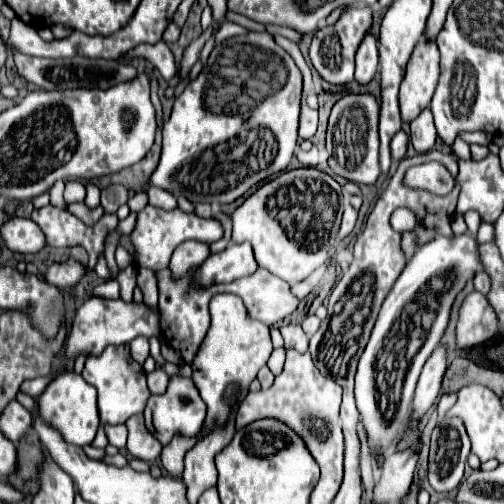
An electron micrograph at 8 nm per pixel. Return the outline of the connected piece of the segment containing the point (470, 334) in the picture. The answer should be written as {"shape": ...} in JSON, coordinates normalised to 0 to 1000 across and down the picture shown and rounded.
{"shape":[[[935,579],[911,623],[907,639],[907,687],[919,694],[954,687],[974,675],[990,655],[990,631],[978,607],[950,579]]]}

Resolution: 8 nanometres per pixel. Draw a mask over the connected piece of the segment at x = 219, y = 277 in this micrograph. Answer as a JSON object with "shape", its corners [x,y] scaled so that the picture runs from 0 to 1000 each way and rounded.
{"shape":[[[458,480],[442,500],[419,504],[399,524],[391,556],[395,556],[395,563],[462,560],[466,552],[502,544],[502,536],[510,536],[510,520],[506,520],[498,484],[494,480],[482,480],[482,484]]]}

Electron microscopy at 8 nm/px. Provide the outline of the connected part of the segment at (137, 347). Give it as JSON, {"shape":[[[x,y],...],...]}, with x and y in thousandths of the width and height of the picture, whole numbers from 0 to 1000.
{"shape":[[[272,671],[264,679],[256,679],[256,694],[260,694],[260,710],[276,722],[288,718],[288,710],[296,706],[296,675],[292,671]]]}

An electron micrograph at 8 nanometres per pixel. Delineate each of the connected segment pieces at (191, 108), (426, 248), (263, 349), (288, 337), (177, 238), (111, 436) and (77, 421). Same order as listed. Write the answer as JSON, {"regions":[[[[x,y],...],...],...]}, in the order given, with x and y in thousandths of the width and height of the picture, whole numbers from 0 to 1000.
{"regions":[[[[494,63],[486,71],[466,71],[435,83],[415,123],[403,131],[399,147],[375,163],[363,187],[347,194],[339,234],[323,250],[319,313],[296,353],[296,369],[343,381],[347,393],[363,389],[383,405],[466,401],[502,369],[569,333],[589,286],[593,194],[597,194],[597,143],[581,123],[581,115],[558,91],[546,87],[534,63]]],[[[867,468],[823,500],[768,583],[704,742],[704,794],[748,929],[756,925],[756,893],[788,881],[815,821],[835,730],[891,647],[891,623],[907,583],[950,540],[958,540],[958,524],[942,468]]],[[[431,583],[423,587],[415,611],[419,611],[419,651],[411,659],[411,671],[403,675],[391,714],[383,718],[383,754],[391,758],[395,782],[411,802],[407,845],[427,845],[442,841],[454,825],[454,802],[442,790],[450,762],[474,762],[478,770],[494,770],[514,730],[530,722],[542,698],[542,683],[534,647],[510,635],[494,635],[482,595],[474,587]]],[[[589,643],[558,647],[558,663],[562,663],[562,675],[565,675],[565,690],[585,690],[585,694],[593,694],[593,698],[605,698],[605,694],[609,694],[613,671],[609,671],[609,663],[601,659],[597,647],[589,647]]],[[[288,409],[272,425],[272,444],[260,464],[264,488],[276,500],[276,528],[296,536],[323,536],[335,528],[343,496],[363,484],[367,476],[395,476],[407,484],[419,484],[427,476],[427,464],[419,464],[419,437],[395,433],[391,425],[367,425],[359,417],[315,417],[304,409]]],[[[236,841],[236,845],[204,845],[204,849],[208,849],[208,861],[212,861],[216,881],[232,885],[236,893],[248,889],[248,881],[252,881],[252,849],[248,849],[248,841]]],[[[133,738],[125,746],[113,746],[89,778],[77,786],[77,817],[81,825],[109,845],[129,877],[149,881],[149,885],[169,885],[181,881],[192,853],[196,853],[196,810],[192,810],[192,778],[185,778],[185,766],[177,766],[157,742]]]]}

